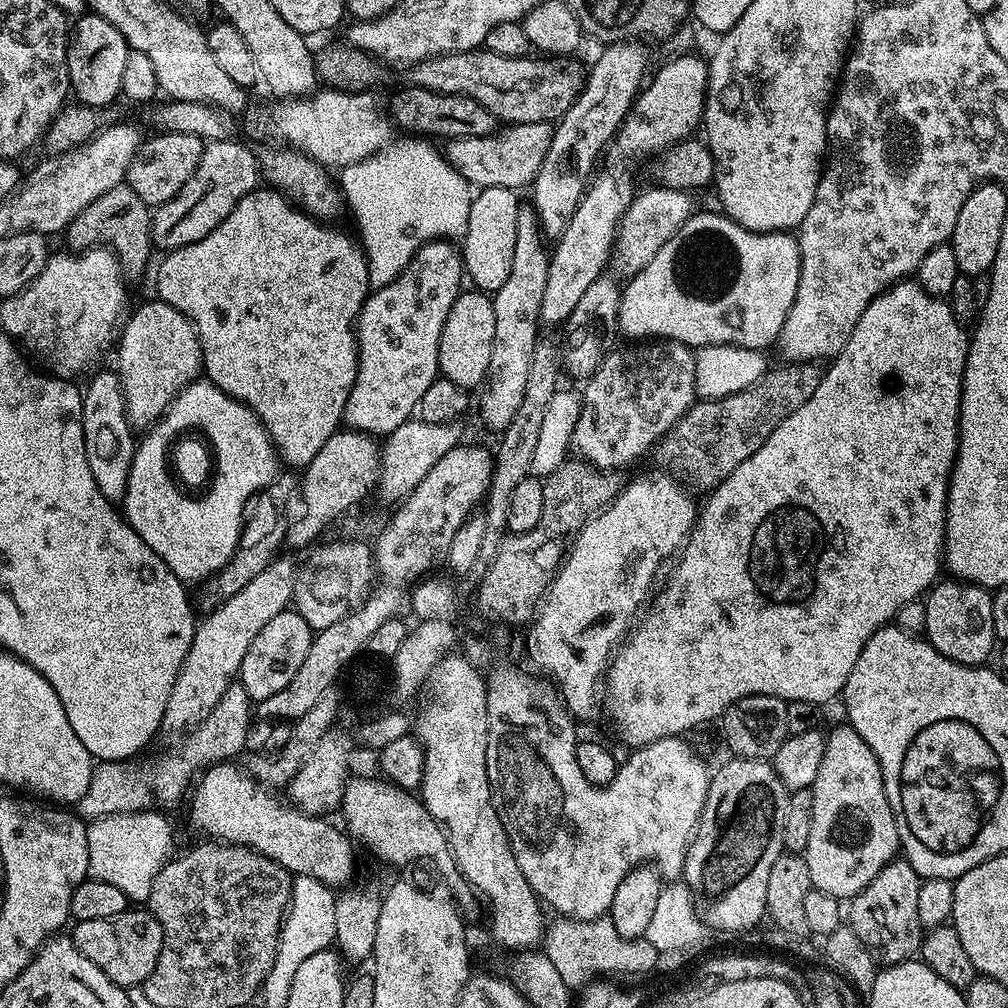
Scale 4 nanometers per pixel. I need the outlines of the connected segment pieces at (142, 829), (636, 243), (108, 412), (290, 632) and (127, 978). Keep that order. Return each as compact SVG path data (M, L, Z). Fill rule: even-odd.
M156 811L114 813L88 824L88 876L118 886L132 902L147 901L154 878L174 856L172 824Z
M651 187L633 195L626 214L620 219L616 243L612 245L611 267L620 268L619 275L624 275L624 278L631 278L641 272L646 262L650 262L650 258L654 258L654 254L658 254L658 250L662 250L672 235L694 215L693 197L689 193L673 188Z
M115 371L98 373L88 385L83 385L82 395L82 434L86 446L86 462L90 462L90 474L94 474L94 482L98 482L98 490L102 490L106 499L123 501L137 441L134 436L132 440L134 429L128 423L119 375Z
M285 610L259 630L246 652L238 675L239 683L243 684L253 702L270 698L270 694L278 694L278 690L282 690L286 682L298 674L298 666L302 666L308 657L313 635L312 628L295 610Z
M129 910L114 918L77 920L71 928L73 945L94 962L102 973L124 989L143 985L144 980L150 978L150 974L156 969L158 954L162 954L164 931L158 918L154 918L147 910Z

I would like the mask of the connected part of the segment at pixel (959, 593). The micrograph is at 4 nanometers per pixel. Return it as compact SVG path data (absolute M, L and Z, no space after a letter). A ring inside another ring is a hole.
M955 578L941 579L932 585L924 600L926 610L926 622L924 623L923 635L929 644L938 650L948 660L953 660L959 664L971 664L980 666L985 663L988 655L993 655L998 641L994 630L994 618L992 617L992 592L986 588L980 588L976 584L970 584Z

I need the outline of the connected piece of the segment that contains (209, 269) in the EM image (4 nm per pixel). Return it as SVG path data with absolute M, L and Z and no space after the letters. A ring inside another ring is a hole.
M260 186L257 187L254 192L247 192L247 194L244 195L238 203L236 203L234 210L230 210L230 214L226 214L226 218L223 222L221 222L221 224L214 230L210 230L210 234L206 234L206 238L202 238L190 246L182 246L181 248L171 249L171 251L165 255L168 257L161 262L160 269L156 272L155 295L159 297L159 299L164 300L170 306L174 306L174 310L178 310L186 319L191 320L192 323L196 325L196 333L200 335L200 349L204 355L204 367L202 369L203 375L207 377L207 379L211 380L214 386L218 386L221 390L223 390L227 396L232 397L233 400L241 400L242 403L248 405L250 410L254 410L254 414L262 422L264 429L268 431L268 436L272 440L272 443L276 445L276 451L279 459L292 470L303 470L307 468L309 462L311 462L314 458L314 454L318 454L318 450L322 450L322 446L326 446L326 438L333 436L341 427L344 419L346 398L350 398L350 390L354 386L354 378L356 377L356 330L354 325L356 322L356 315L362 310L364 300L368 297L368 293L370 291L370 285L368 283L368 259L364 256L363 247L361 247L355 239L352 241L346 233L339 232L338 229L332 227L336 226L329 226L327 223L317 220L315 216L308 215L303 208L293 204L292 201L284 195L284 193L269 190L267 187Z

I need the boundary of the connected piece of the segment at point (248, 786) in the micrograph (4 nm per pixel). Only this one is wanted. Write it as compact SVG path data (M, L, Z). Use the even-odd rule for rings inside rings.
M232 762L217 763L203 769L191 789L192 805L188 808L188 816L196 823L197 830L204 835L201 837L211 838L216 842L242 844L246 848L253 848L254 851L260 852L266 858L281 864L289 874L309 876L318 882L327 884L333 890L340 890L351 885L353 883L352 875L356 872L356 852L352 849L353 841L343 831L340 833L331 824L331 819L308 816L291 803L285 802L283 799L280 801L276 797L279 795L275 791L258 783L253 776L248 775L243 767L235 768L234 765L236 764Z

